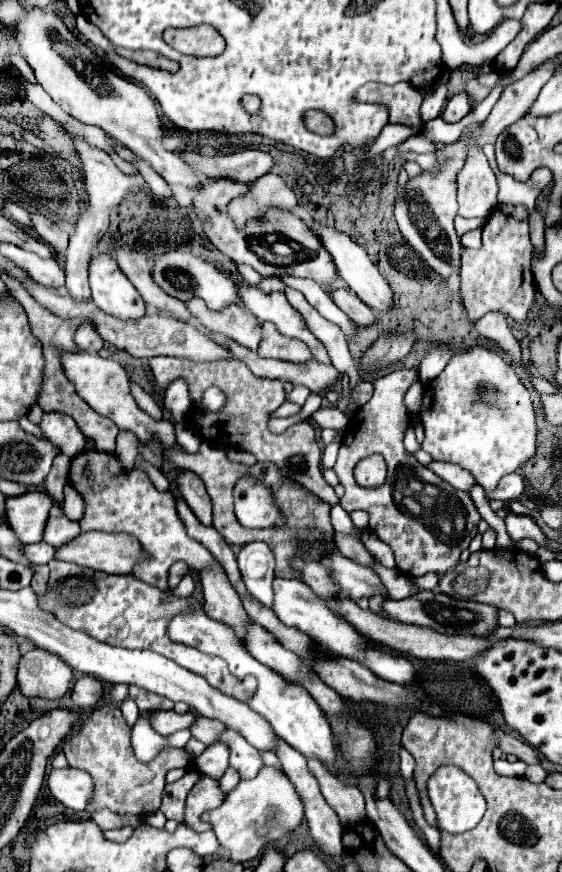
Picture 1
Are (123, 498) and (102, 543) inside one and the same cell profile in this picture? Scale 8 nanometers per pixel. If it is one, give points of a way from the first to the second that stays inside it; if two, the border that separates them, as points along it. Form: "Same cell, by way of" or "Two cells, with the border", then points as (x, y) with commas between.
Two cells, with the border (81, 533), (100, 531), (114, 534), (124, 533), (135, 537), (140, 543), (141, 549), (145, 552), (145, 558), (142, 558), (135, 565), (133, 574)

